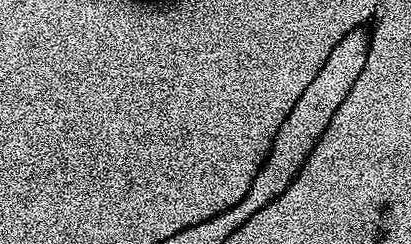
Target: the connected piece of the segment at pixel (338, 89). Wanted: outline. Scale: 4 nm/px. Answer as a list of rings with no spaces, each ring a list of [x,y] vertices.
[[[354,34],[346,38],[340,46],[335,46],[331,62],[325,64],[323,78],[317,79],[317,88],[309,88],[309,93],[301,96],[301,104],[295,105],[293,117],[285,123],[283,134],[277,139],[277,152],[271,154],[270,167],[263,169],[261,180],[255,186],[255,194],[251,198],[254,209],[270,204],[273,197],[290,191],[292,180],[297,177],[298,170],[305,164],[305,157],[311,154],[313,141],[320,138],[323,130],[327,130],[329,116],[335,114],[346,92],[351,90],[355,78],[359,78],[361,69],[369,63],[371,40],[368,35],[366,36]]]

